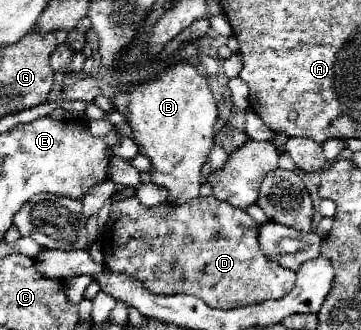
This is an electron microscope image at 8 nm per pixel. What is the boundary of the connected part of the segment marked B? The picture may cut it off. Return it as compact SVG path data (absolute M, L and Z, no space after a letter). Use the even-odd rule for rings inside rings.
M176 64L168 68L166 72L162 72L158 78L136 84L130 92L118 94L114 98L114 106L118 112L122 108L124 116L128 118L132 132L134 132L134 142L138 146L138 152L150 158L152 182L168 190L166 202L170 206L178 206L178 204L190 202L192 198L198 198L200 186L202 186L202 166L206 164L208 154L214 148L214 124L218 120L218 106L212 96L208 78L202 76L192 64Z

